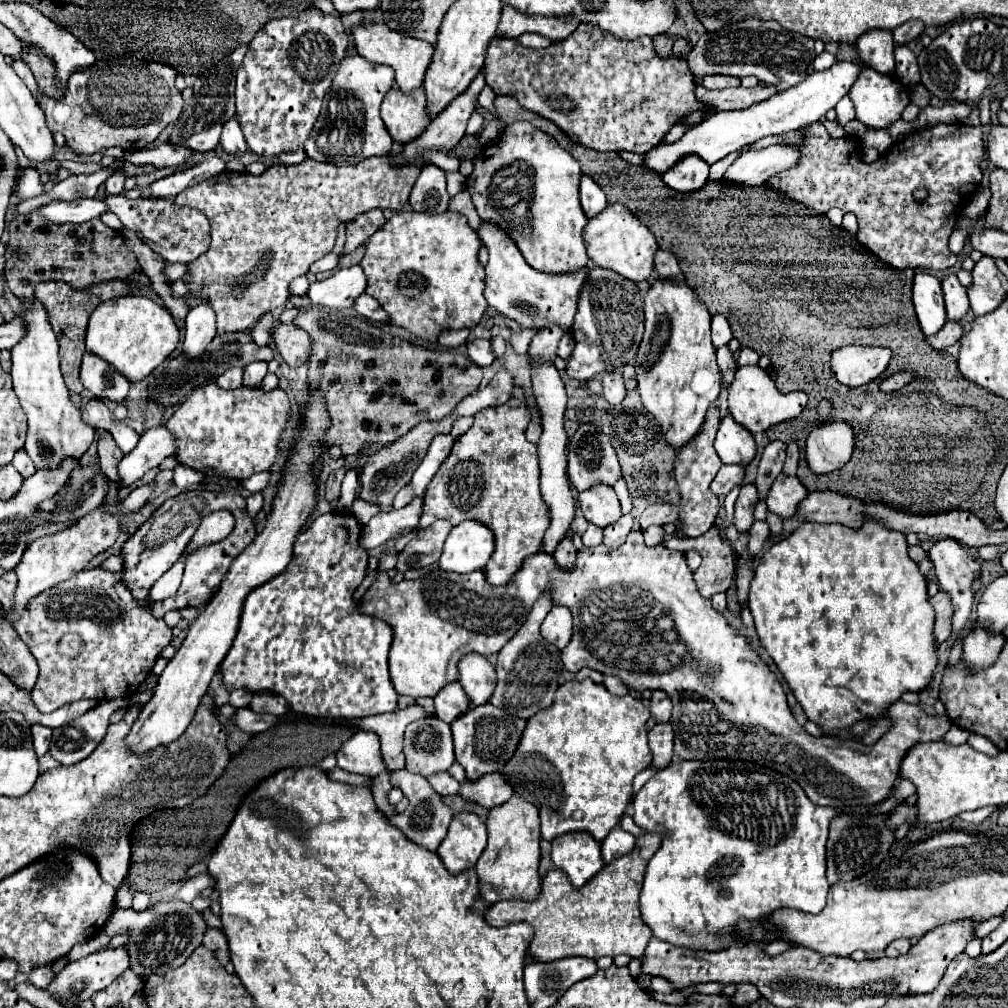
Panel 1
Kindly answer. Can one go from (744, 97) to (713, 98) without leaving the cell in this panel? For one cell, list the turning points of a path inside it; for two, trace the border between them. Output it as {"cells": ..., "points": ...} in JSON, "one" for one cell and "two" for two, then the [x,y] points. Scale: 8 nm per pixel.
{"cells":"one","points":[[743,96]]}

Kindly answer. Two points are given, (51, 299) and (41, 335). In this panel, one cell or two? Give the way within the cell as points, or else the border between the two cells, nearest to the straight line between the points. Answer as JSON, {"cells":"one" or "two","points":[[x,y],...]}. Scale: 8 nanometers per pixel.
{"cells":"two","points":[[36,299],[44,305],[51,330],[54,330],[57,337],[61,372],[71,392]]}

